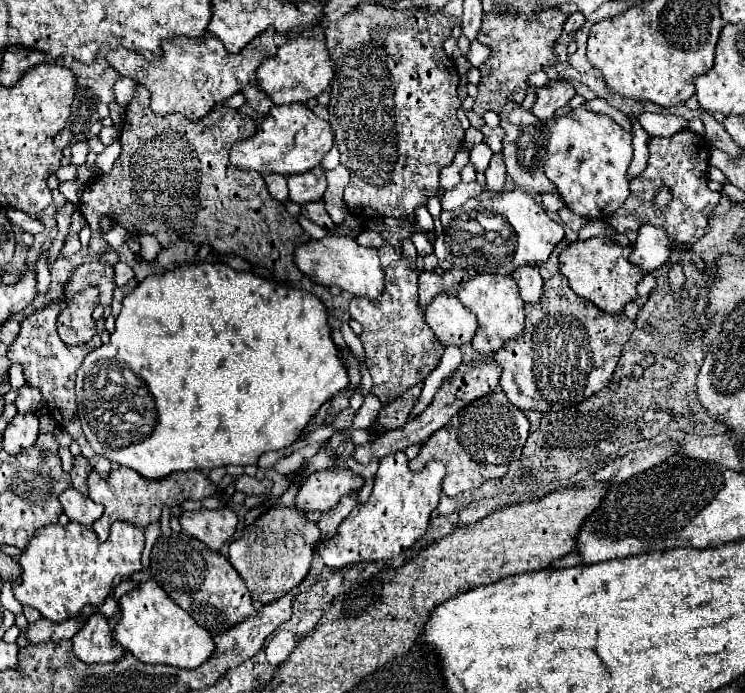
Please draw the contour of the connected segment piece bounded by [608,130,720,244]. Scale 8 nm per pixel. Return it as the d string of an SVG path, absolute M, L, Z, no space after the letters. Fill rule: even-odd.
M680 130L670 138L650 138L648 146L650 160L646 170L642 172L642 178L630 182L630 196L618 208L618 212L608 218L608 224L620 234L628 234L628 230L638 232L642 224L656 224L668 230L670 238L674 238L676 242L694 244L698 238L704 236L708 218L720 200L720 194L712 192L706 186L710 142L700 134ZM660 188L668 188L672 194L672 200L666 208L658 208L654 204L654 198L660 192Z

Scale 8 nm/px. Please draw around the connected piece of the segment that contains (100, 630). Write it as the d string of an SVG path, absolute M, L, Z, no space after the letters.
M92 614L82 632L74 638L74 654L86 664L118 662L124 656L122 644L114 638L102 614Z

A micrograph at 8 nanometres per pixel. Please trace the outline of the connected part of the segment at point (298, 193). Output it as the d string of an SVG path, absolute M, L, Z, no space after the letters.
M316 166L314 170L310 170L306 174L292 174L286 180L288 180L288 188L290 188L290 200L294 200L298 204L322 200L324 192L326 192L326 174L324 174L322 166Z

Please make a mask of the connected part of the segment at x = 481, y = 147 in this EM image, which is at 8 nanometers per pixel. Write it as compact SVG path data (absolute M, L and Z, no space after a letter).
M484 142L478 144L478 146L474 146L474 148L470 150L470 160L474 162L476 170L480 170L480 172L484 172L484 170L488 168L490 158L492 158L492 150L490 150Z

